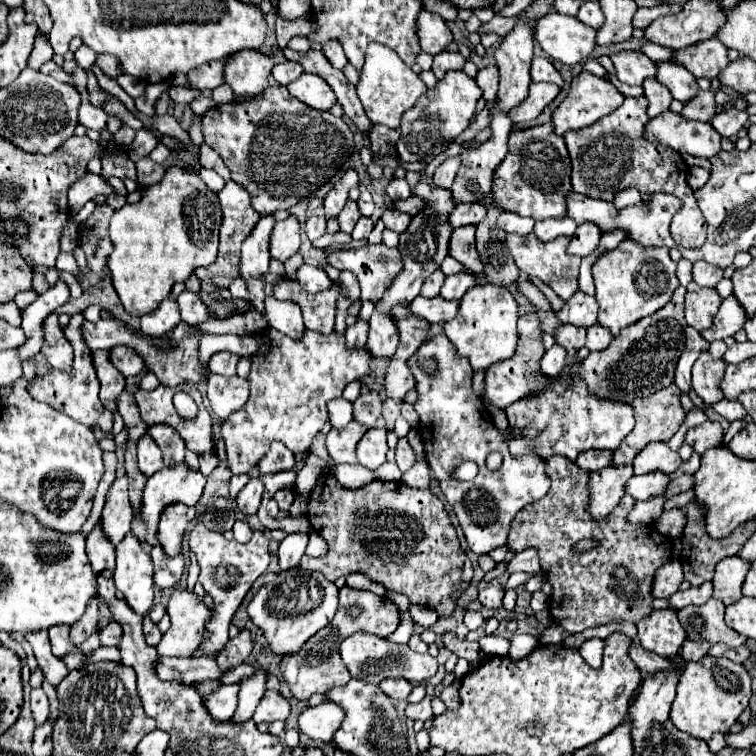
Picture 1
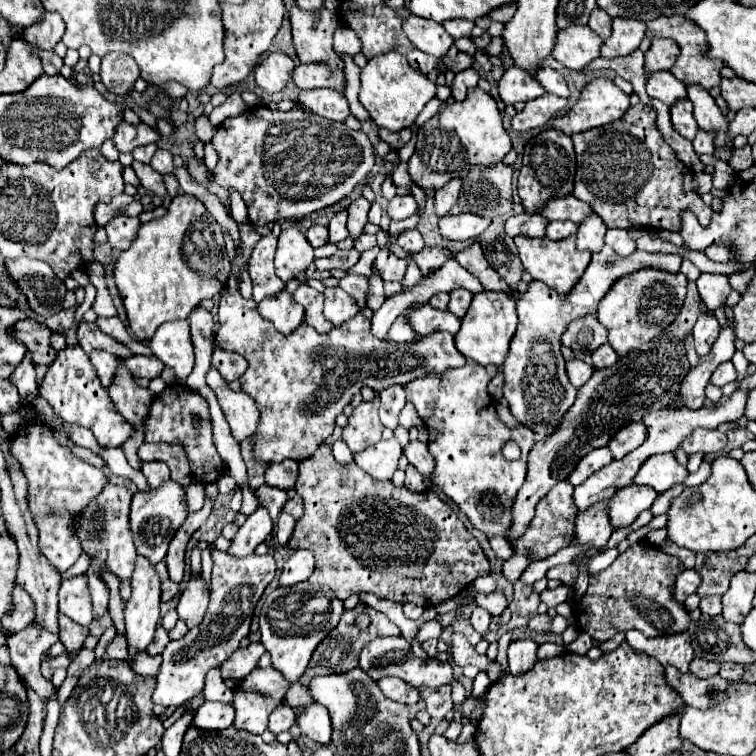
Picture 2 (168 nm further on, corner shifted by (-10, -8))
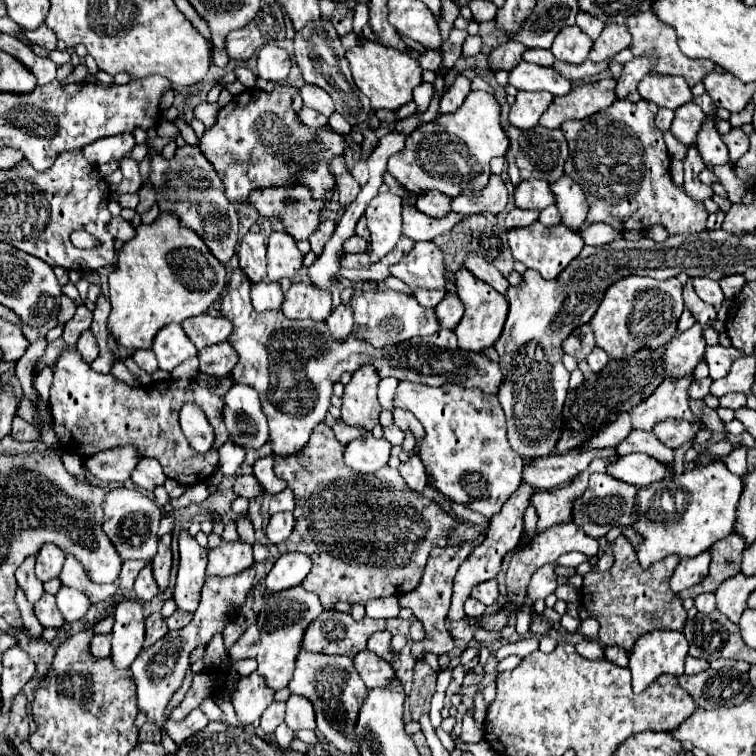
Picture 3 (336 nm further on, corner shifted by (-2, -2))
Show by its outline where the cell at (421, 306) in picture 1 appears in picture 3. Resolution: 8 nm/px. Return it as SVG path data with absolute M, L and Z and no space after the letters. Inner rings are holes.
M390 288L358 290L352 298L352 310L354 310L354 336L372 344L374 348L396 346L416 336L430 336L440 328L434 310L420 306L414 296L406 296Z

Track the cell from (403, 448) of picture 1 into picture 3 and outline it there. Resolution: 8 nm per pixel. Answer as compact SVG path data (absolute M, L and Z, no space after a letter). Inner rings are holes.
M410 456L410 460L402 462L398 466L398 472L414 492L424 490L424 486L426 486L426 470L424 470L424 464L422 464L422 460L418 456Z

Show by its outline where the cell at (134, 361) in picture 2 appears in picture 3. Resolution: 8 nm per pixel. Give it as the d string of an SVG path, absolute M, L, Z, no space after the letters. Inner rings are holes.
M136 350L136 354L132 354L134 362L146 370L148 374L154 374L158 370L158 362L156 362L156 354L152 350Z

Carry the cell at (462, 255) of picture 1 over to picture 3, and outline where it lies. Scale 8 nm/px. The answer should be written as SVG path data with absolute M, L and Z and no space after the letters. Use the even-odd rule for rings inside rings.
M468 254L466 256L466 264L464 264L476 278L480 278L480 280L484 280L484 282L488 282L496 292L500 292L500 294L506 294L506 290L508 290L508 280L494 268L494 266L490 266L488 262L484 262L482 258L478 258L476 254Z

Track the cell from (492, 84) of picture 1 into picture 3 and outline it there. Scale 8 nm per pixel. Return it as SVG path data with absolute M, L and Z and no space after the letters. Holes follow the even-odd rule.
M524 60L510 72L510 84L518 90L546 90L554 96L566 96L572 90L572 80L560 76L554 68L544 68Z

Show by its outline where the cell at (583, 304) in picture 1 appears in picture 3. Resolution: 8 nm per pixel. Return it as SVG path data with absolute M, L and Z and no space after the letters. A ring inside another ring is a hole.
M584 324L580 326L580 330L572 332L562 348L566 354L574 356L576 360L586 360L586 356L594 350L594 334L590 324Z

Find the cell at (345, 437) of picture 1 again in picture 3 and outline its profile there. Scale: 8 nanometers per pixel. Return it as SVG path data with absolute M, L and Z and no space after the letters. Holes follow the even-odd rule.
M364 364L352 372L352 380L342 394L342 420L350 426L372 430L378 424L380 402L376 396L380 376L372 364Z

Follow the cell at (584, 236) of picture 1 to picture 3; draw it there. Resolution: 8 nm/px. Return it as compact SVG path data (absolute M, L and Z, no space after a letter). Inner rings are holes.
M564 174L560 180L550 184L550 190L556 198L562 224L568 224L568 228L578 230L586 222L586 198L580 186Z

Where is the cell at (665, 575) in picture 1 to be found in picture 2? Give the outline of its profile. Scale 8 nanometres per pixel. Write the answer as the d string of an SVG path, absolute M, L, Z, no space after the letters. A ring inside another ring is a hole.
M684 570L678 574L676 578L676 588L674 588L674 598L678 602L684 602L688 594L696 592L696 588L700 586L700 574L696 574L696 570Z

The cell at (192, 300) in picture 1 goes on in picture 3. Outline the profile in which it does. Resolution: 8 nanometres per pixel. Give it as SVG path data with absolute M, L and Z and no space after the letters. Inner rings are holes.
M200 314L196 318L184 320L182 328L188 334L188 338L196 344L196 348L202 350L204 346L228 340L234 326L232 322L228 322L228 318L214 318L210 314Z

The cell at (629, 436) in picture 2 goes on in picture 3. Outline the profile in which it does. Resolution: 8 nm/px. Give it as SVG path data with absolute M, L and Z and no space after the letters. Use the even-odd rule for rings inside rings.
M632 430L632 434L620 444L616 446L618 454L632 454L632 452L644 452L652 458L656 458L658 462L662 462L664 466L668 466L668 470L674 470L674 450L664 446L652 432L642 432L642 430Z

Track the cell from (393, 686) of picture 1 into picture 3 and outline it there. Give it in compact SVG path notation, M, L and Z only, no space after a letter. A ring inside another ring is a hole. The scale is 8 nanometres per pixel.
M362 650L354 656L354 668L368 688L384 686L384 682L388 682L388 678L394 674L392 666L370 650Z

